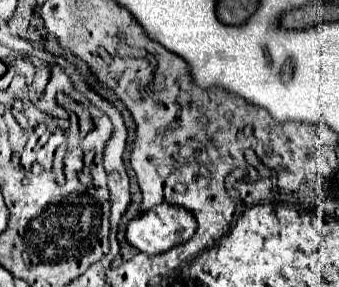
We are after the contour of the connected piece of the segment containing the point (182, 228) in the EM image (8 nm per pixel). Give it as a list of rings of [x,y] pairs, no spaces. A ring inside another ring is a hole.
[[[160,203],[152,211],[128,221],[126,239],[146,255],[158,255],[180,245],[196,231],[196,219],[180,205]]]

